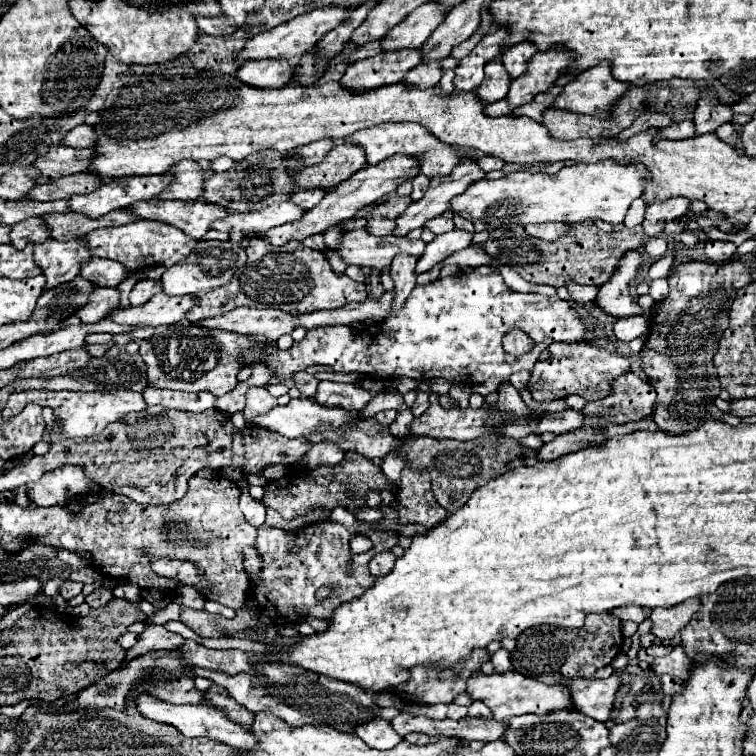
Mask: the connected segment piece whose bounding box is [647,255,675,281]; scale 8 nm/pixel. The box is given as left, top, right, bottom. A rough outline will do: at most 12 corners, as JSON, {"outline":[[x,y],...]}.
{"outline":[[673,255],[657,259],[649,267],[649,279],[667,277],[675,261]]}

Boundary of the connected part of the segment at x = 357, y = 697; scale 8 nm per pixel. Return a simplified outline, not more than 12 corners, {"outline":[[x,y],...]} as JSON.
{"outline":[[261,665],[257,677],[197,669],[249,711],[289,727],[353,733],[381,693]]}

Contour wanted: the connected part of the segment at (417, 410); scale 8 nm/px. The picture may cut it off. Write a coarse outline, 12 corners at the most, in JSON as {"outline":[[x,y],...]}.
{"outline":[[419,391],[417,401],[411,407],[419,417],[429,407],[429,393]]}

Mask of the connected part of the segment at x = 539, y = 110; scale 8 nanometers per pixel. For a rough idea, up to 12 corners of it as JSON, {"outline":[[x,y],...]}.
{"outline":[[551,91],[539,93],[531,103],[513,111],[543,121],[543,111],[557,99]]}

